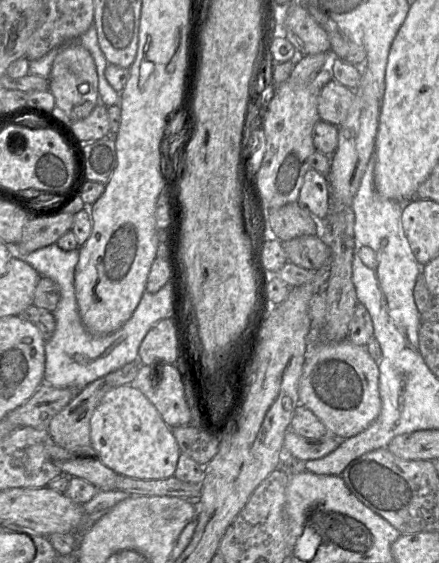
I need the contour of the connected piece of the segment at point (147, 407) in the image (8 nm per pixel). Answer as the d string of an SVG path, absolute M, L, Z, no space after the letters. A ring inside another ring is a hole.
M132 385L118 386L103 396L90 420L90 442L105 466L118 475L136 479L172 477L181 454L172 429L148 398Z

